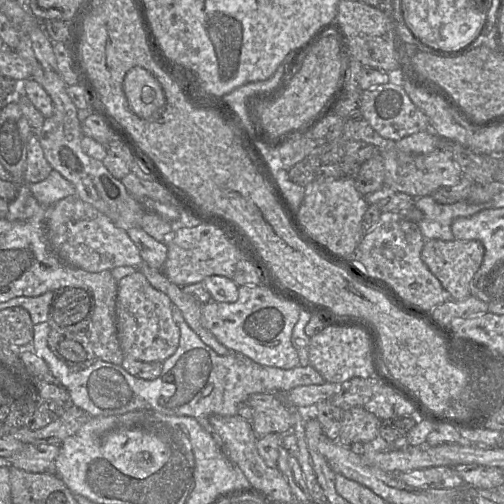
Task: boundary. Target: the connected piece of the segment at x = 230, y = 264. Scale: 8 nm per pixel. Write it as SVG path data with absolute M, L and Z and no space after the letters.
M193 225L173 231L166 239L167 258L161 269L168 280L179 287L203 282L209 276L233 277L240 260L236 248L215 226Z

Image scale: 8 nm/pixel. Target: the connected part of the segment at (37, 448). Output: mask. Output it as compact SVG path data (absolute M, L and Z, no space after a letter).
M25 444L21 451L7 460L11 467L24 471L55 474L55 460L59 450L60 445Z

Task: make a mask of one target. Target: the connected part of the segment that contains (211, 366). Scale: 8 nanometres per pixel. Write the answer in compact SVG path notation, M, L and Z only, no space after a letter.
M301 310L293 328L291 340L299 356L299 365L291 369L264 366L236 351L230 351L224 356L219 355L207 346L185 321L179 324L180 341L177 350L162 363L160 376L153 380L135 377L121 365L100 359L85 369L70 369L48 346L51 330L48 321L34 325L32 348L33 352L47 363L53 376L69 391L71 403L91 417L122 415L135 410L151 409L169 416L193 417L204 429L210 430L209 416L237 415L239 404L246 402L252 394L285 395L297 386L325 383L322 375L309 364L311 337L305 333L305 327L310 318L308 312Z

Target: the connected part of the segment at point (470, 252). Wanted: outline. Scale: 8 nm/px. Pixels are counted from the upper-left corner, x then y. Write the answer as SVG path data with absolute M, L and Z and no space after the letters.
M431 239L425 241L421 259L450 293L450 300L462 301L471 295L470 282L482 264L484 253L484 246L478 240L443 241Z

